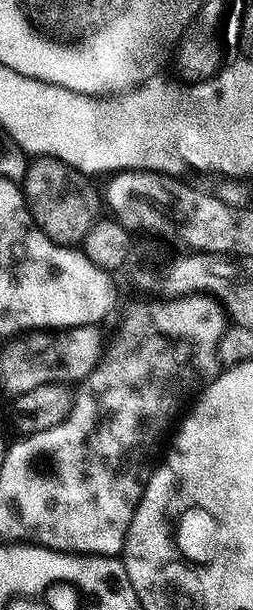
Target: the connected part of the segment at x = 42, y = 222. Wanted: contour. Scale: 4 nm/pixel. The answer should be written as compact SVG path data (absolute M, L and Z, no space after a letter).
M36 158L29 161L22 183L28 211L31 212L36 227L59 246L75 247L83 243L86 232L90 232L92 225L101 217L102 194L99 189L92 187L92 182L89 175L59 162L57 158Z

